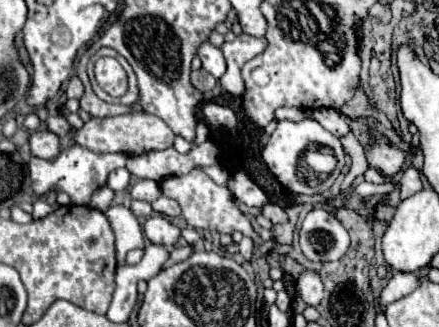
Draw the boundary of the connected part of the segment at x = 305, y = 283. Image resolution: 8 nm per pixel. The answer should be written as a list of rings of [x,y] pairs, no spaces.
[[[303,271],[299,275],[299,291],[301,291],[301,299],[311,305],[311,307],[317,307],[319,301],[323,299],[323,281],[321,281],[321,275],[317,271]]]

